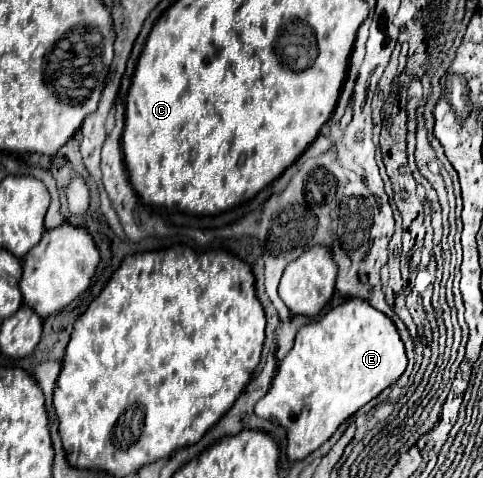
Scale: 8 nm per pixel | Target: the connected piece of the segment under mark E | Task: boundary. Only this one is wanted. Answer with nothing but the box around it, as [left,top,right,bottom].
[254,298,404,462]

